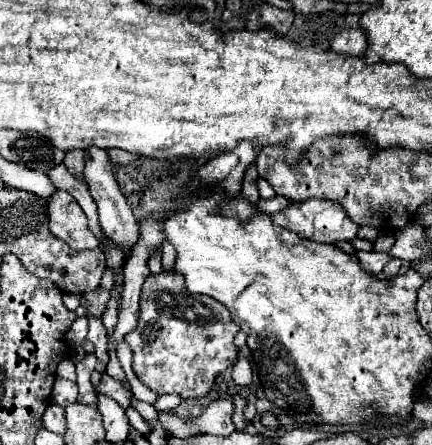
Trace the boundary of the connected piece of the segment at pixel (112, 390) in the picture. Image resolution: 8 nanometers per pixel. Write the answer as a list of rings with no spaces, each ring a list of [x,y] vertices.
[[[104,375],[96,387],[96,393],[98,395],[106,395],[110,399],[114,399],[122,409],[128,409],[130,407],[130,391],[120,383],[120,381],[114,381],[110,375]]]

